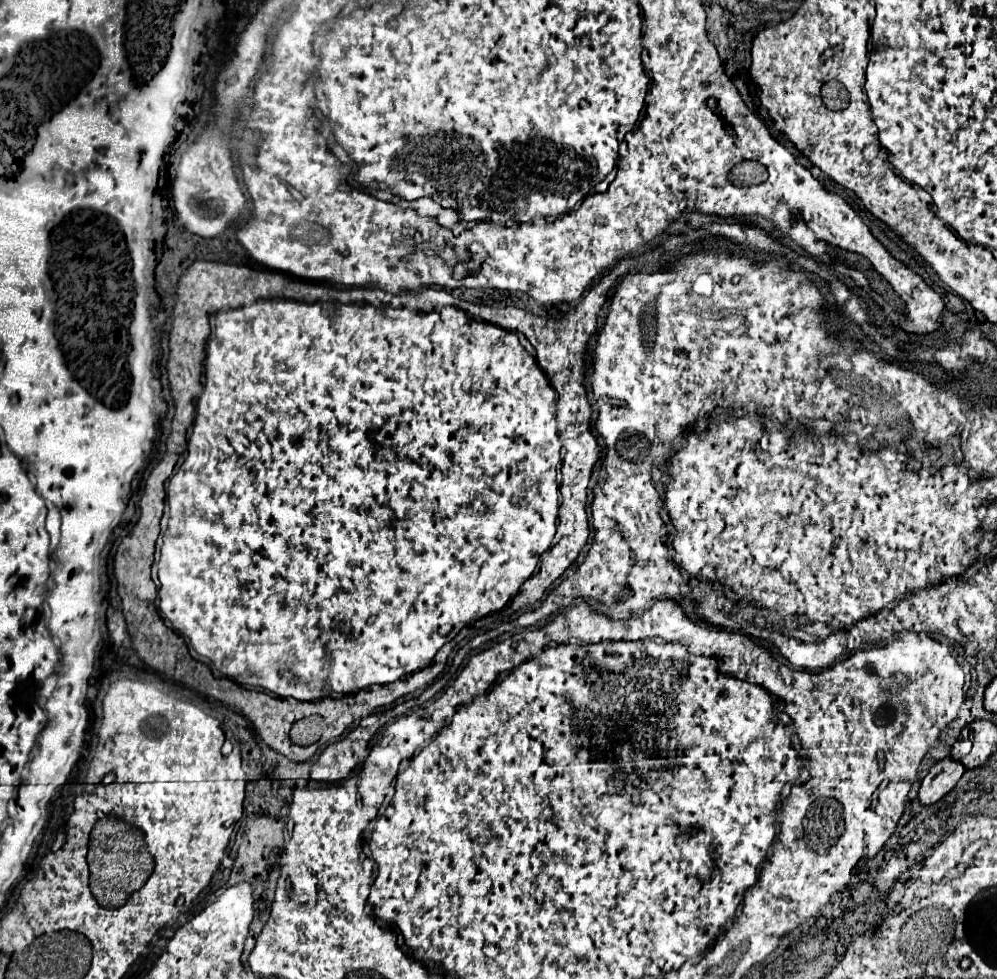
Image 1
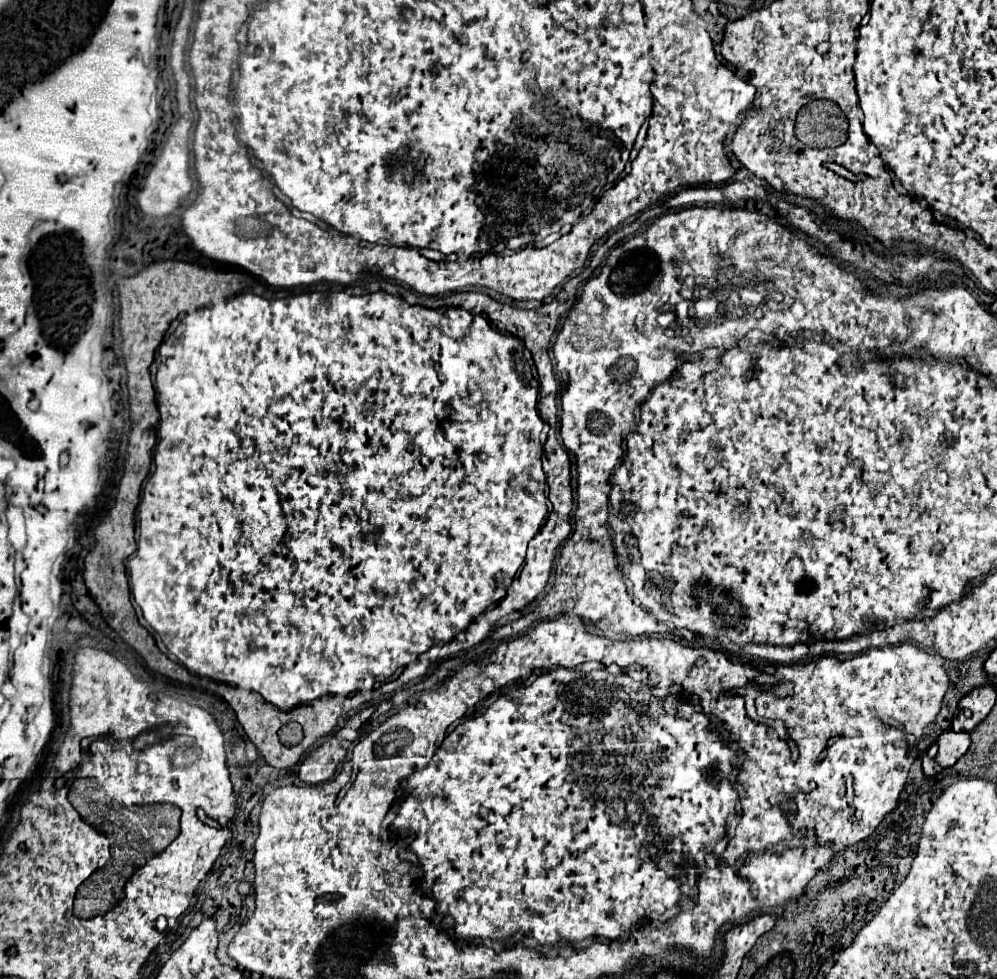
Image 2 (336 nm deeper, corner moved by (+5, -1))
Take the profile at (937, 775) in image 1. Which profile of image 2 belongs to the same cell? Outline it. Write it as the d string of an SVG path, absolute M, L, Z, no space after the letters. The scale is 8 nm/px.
M944 731L938 737L938 753L936 757L924 757L922 769L924 775L932 777L946 767L952 767L970 747L970 733L966 731Z

